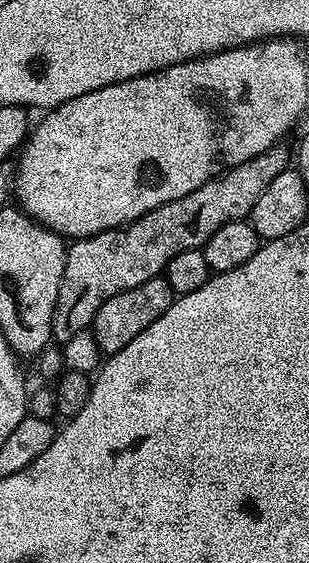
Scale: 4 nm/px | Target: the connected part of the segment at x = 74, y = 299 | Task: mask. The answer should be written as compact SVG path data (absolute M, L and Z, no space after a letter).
M283 146L270 148L265 154L253 158L236 168L226 169L215 179L205 182L185 198L165 202L149 214L137 218L122 228L111 228L96 236L74 241L68 247L65 270L61 274L61 290L51 323L51 335L56 341L66 342L78 332L92 327L97 310L113 294L133 290L141 282L156 279L166 269L168 262L177 258L187 248L202 249L213 234L230 220L247 220L265 186L289 167L289 152Z

